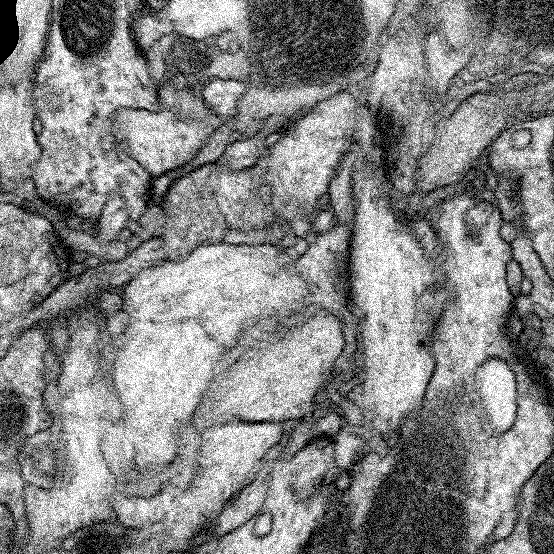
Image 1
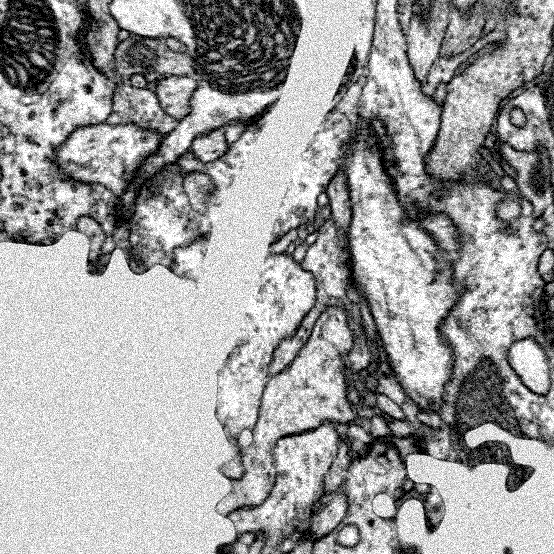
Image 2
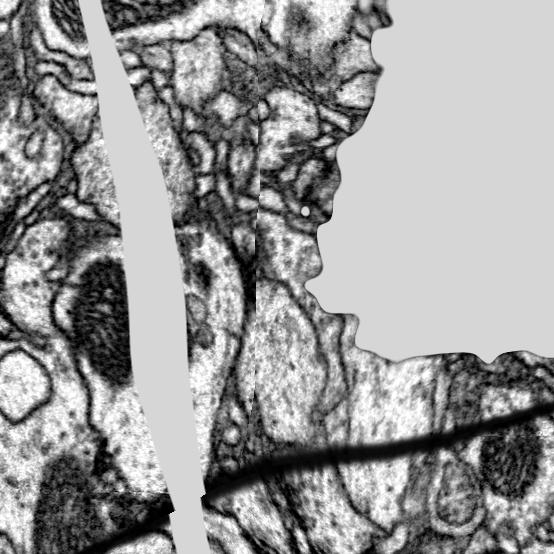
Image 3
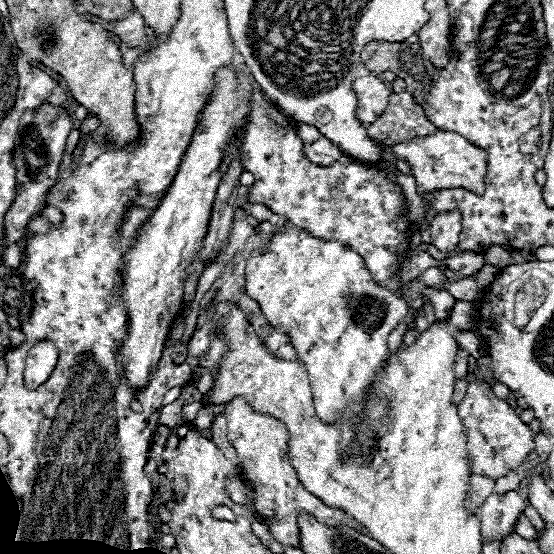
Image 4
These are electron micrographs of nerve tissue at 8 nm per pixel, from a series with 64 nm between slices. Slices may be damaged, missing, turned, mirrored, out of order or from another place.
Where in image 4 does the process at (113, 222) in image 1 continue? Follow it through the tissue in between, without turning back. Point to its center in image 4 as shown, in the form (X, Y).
(446, 228)

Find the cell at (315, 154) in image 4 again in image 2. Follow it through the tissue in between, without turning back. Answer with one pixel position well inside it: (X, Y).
(210, 147)

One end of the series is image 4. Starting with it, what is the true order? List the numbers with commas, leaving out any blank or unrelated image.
4, 2, 1, 3

